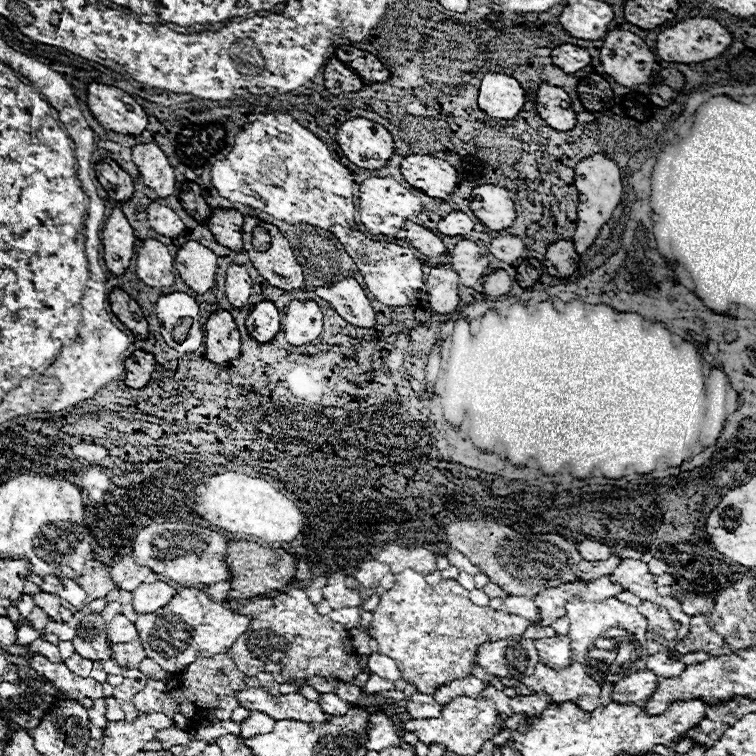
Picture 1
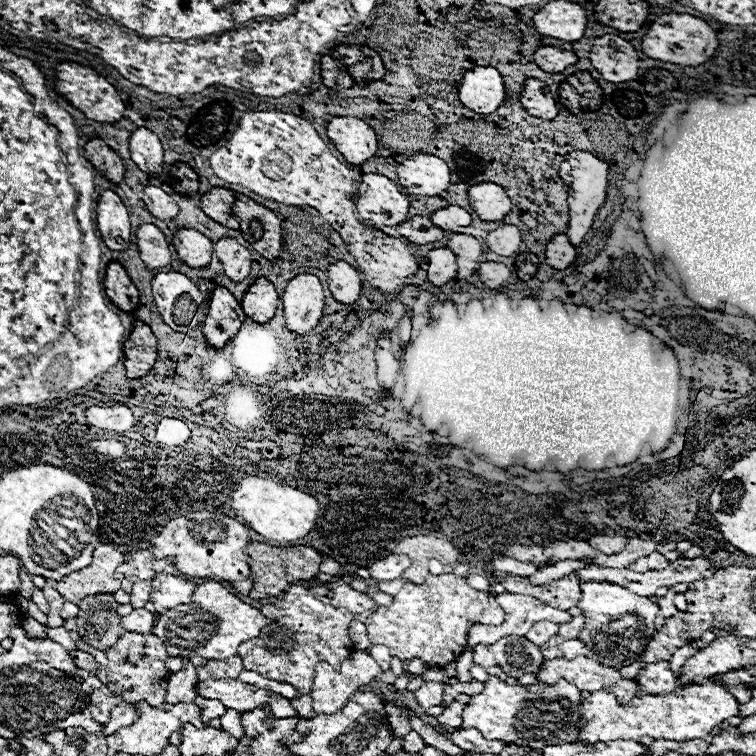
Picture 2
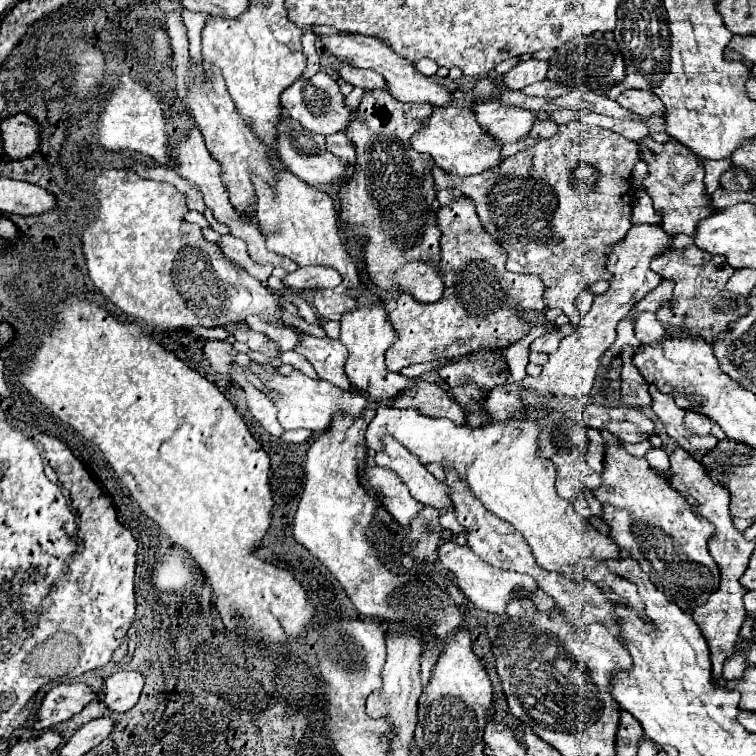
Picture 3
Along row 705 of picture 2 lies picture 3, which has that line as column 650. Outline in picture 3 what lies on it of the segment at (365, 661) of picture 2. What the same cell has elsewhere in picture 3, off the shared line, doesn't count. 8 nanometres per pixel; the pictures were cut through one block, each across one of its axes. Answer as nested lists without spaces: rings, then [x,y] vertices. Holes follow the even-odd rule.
[[[640,312],[636,316],[634,330],[640,344],[656,344],[666,336],[664,326],[658,322],[656,314],[650,314],[650,312]]]

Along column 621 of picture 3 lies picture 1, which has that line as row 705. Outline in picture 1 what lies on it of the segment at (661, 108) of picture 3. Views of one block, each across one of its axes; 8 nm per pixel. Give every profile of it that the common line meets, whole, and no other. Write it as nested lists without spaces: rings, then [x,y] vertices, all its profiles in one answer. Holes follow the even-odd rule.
[[[100,698],[90,708],[90,722],[88,727],[90,727],[92,739],[102,740],[102,734],[104,734],[104,726],[106,724],[108,724],[108,720],[106,720],[106,704],[104,704],[104,698]]]

